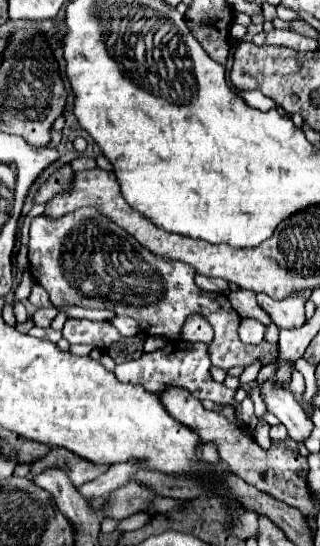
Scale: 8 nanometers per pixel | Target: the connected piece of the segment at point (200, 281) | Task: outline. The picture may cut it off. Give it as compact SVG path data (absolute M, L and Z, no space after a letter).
M196 276L196 284L198 284L200 288L204 288L206 292L216 292L216 294L224 294L224 296L228 296L228 294L230 294L228 282L224 282L224 280L218 280L218 278Z

